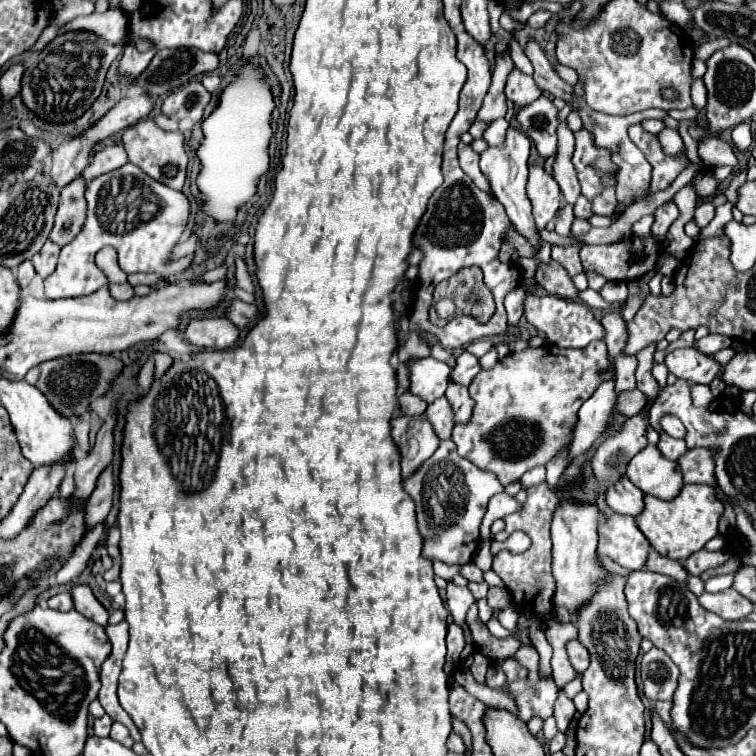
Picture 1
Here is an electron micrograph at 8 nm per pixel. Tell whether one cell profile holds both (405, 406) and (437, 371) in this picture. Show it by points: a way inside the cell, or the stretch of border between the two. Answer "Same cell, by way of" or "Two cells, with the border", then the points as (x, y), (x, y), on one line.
Two cells, with the border (408, 391), (411, 394), (414, 394), (414, 396), (418, 396), (419, 398), (421, 398), (421, 400), (425, 401), (428, 405)

